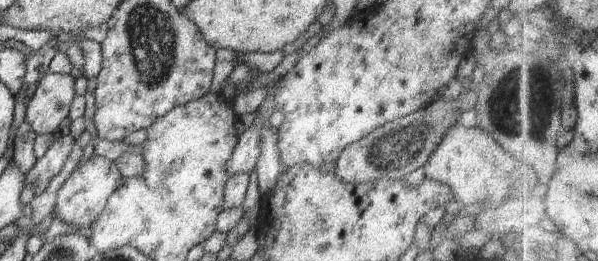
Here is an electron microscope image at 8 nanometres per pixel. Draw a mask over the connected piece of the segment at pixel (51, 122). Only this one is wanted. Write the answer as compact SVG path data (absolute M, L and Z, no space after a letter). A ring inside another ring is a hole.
M45 72L39 80L39 85L30 99L24 120L31 124L35 135L53 134L59 124L67 118L69 106L75 98L74 78L69 74Z

